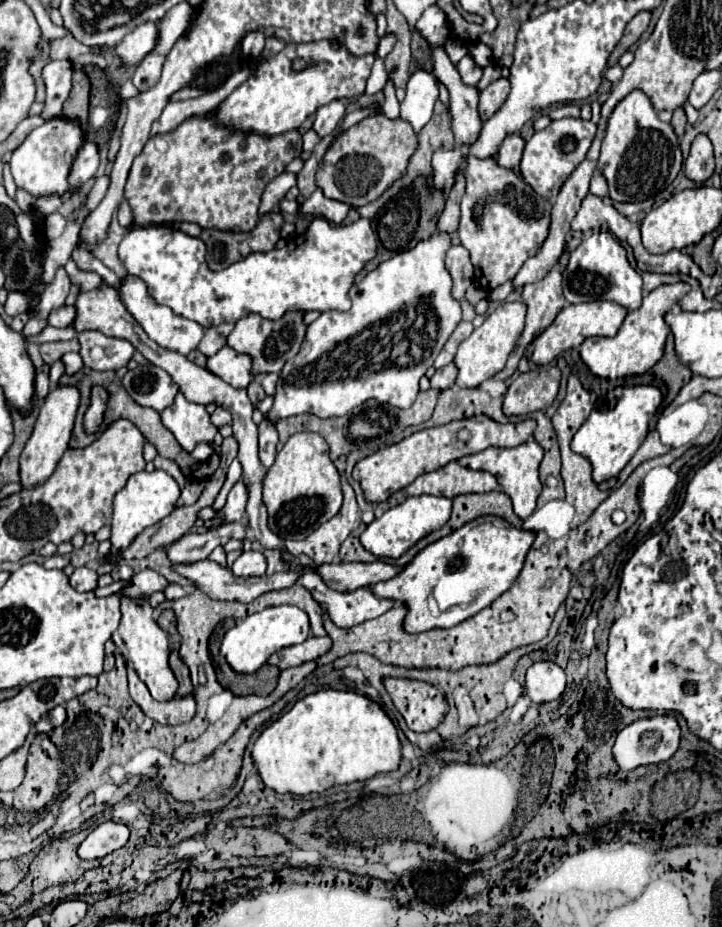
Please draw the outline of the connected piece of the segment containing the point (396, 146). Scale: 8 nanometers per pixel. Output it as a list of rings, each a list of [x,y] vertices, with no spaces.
[[[383,114],[365,118],[337,136],[329,146],[321,168],[317,170],[317,186],[325,192],[327,198],[343,200],[353,208],[365,206],[379,198],[399,176],[403,176],[415,148],[417,136],[411,132],[411,124],[405,120],[391,120]]]

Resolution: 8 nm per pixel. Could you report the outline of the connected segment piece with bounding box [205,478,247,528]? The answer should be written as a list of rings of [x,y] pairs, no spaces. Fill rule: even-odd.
[[[243,478],[231,488],[229,496],[227,496],[227,504],[223,506],[223,510],[219,510],[219,514],[213,520],[205,522],[205,528],[217,526],[217,524],[225,524],[225,522],[241,522],[245,518],[245,506],[247,506],[247,486],[243,482]]]

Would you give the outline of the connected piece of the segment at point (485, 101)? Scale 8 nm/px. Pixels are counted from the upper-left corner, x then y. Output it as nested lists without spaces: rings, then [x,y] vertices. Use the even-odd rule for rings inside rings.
[[[499,78],[493,84],[489,84],[483,92],[481,92],[481,100],[479,100],[479,116],[481,120],[489,120],[499,108],[501,104],[507,100],[509,96],[509,80],[507,78]]]

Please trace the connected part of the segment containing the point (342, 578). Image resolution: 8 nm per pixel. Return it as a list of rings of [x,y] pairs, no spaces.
[[[381,560],[373,564],[343,562],[343,564],[321,564],[319,566],[319,574],[323,576],[325,584],[337,592],[353,592],[357,588],[375,586],[377,582],[397,576],[401,570],[403,570],[401,566],[393,566]]]

